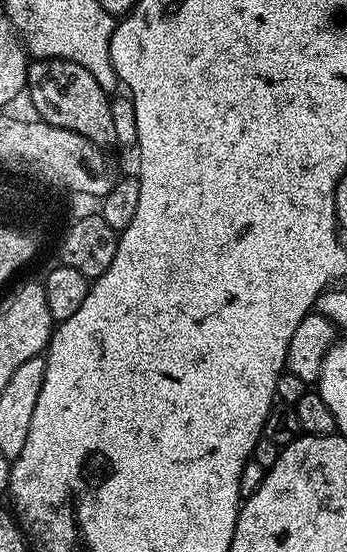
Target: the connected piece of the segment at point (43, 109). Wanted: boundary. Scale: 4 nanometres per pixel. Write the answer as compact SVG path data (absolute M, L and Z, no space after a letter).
M34 59L29 64L26 72L26 91L30 95L30 103L39 120L51 123L57 127L63 127L69 131L75 131L88 141L92 141L103 149L110 149L114 138L118 135L118 123L114 120L114 111L110 108L111 96L100 85L96 85L96 77L84 69L84 65L76 65L67 59Z

